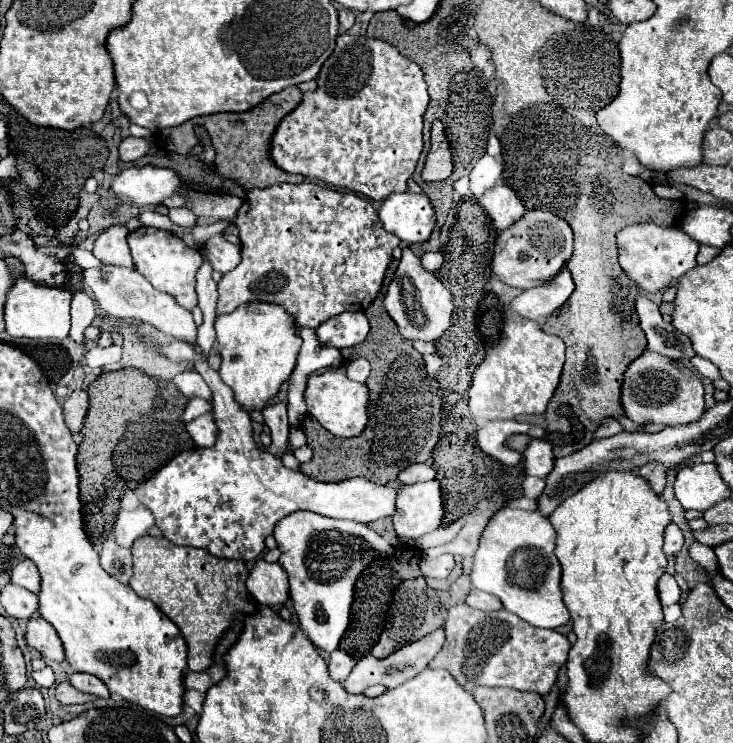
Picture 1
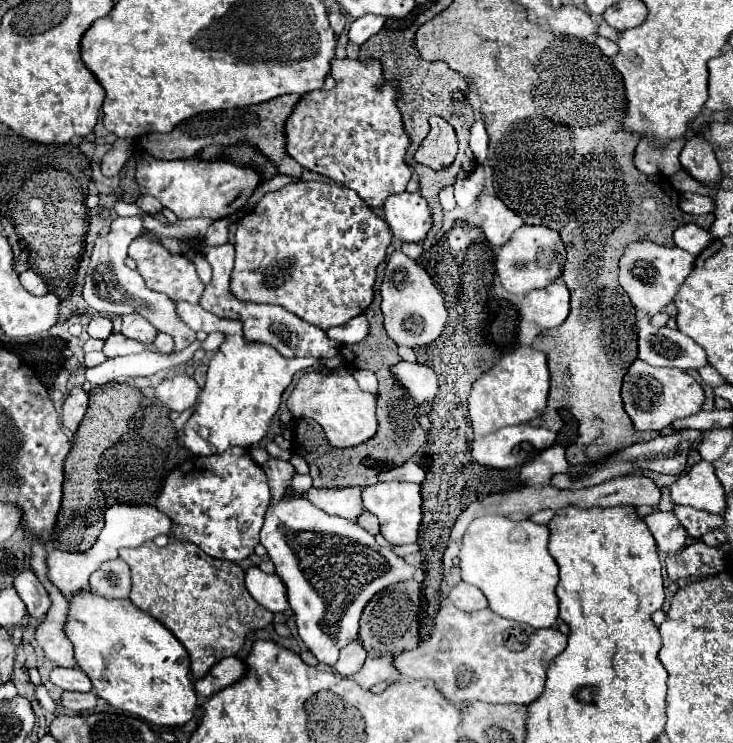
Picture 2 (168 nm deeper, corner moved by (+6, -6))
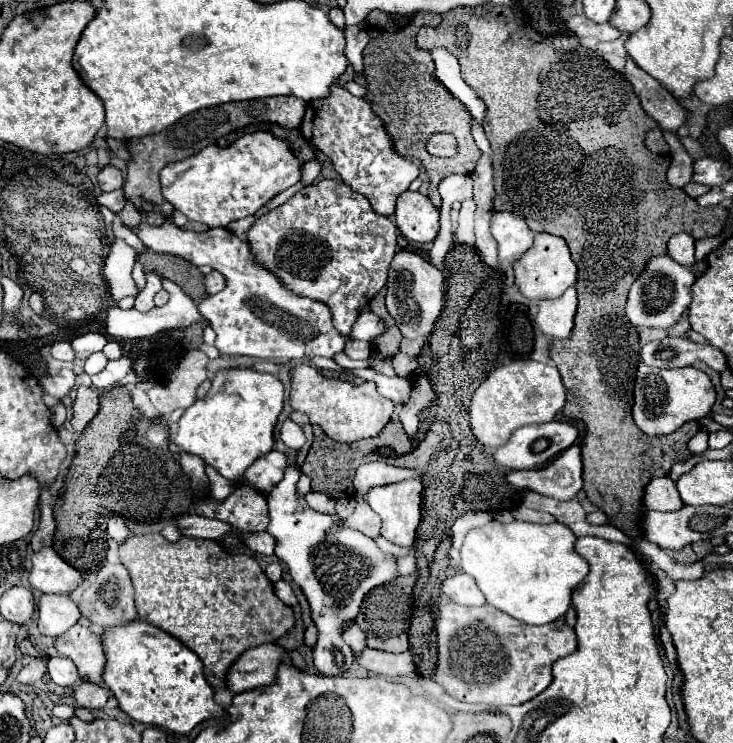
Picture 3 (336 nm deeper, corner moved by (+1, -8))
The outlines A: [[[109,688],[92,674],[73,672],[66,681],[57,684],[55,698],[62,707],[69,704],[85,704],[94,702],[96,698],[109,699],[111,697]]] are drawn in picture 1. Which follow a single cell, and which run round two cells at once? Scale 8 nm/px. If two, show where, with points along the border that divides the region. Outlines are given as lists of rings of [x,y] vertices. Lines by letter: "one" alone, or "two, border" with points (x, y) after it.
A: two, border (67, 679), (80, 691), (92, 693), (97, 697)

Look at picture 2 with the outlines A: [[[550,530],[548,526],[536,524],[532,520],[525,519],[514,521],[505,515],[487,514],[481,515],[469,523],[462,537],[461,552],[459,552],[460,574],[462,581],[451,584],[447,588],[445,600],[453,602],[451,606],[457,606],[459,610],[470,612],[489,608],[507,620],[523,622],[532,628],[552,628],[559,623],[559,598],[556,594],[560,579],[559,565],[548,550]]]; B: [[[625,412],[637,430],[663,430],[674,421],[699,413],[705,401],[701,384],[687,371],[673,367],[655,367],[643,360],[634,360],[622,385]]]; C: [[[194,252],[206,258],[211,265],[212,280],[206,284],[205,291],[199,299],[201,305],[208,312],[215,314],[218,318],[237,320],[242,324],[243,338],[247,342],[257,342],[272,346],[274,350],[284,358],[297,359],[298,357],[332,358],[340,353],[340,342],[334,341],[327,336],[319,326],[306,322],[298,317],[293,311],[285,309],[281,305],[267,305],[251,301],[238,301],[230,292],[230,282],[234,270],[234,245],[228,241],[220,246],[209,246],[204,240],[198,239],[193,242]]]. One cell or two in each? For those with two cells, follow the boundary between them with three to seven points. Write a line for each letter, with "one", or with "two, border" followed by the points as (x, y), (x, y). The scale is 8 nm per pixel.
A: two, border (462, 581), (464, 580), (474, 585), (487, 600), (488, 607)
B: one
C: one

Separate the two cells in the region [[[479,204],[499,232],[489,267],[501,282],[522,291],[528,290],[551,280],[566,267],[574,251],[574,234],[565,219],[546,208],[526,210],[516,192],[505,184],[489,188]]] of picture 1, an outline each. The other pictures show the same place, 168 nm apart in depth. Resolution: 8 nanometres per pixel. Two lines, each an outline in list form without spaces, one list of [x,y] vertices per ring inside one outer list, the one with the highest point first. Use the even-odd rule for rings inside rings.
[[[497,184],[489,188],[481,196],[479,204],[487,212],[498,232],[506,230],[511,224],[517,222],[526,211],[516,192],[505,184]]]
[[[546,208],[526,210],[522,218],[498,233],[489,267],[501,282],[523,291],[540,286],[559,274],[573,251],[574,234],[565,219]]]

